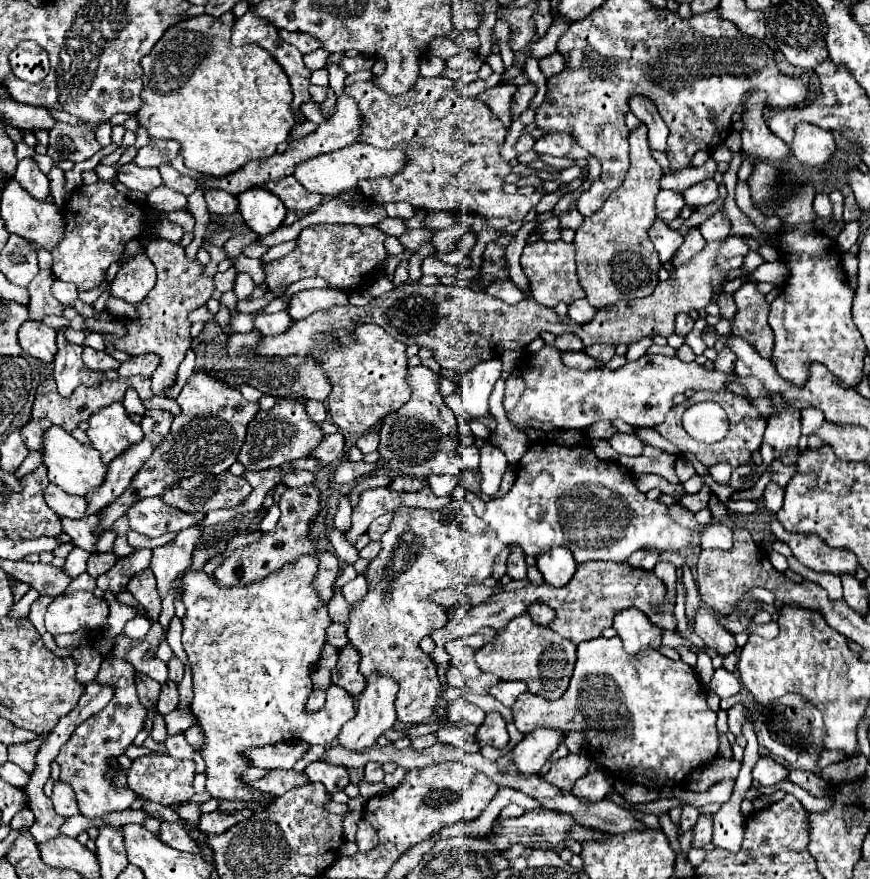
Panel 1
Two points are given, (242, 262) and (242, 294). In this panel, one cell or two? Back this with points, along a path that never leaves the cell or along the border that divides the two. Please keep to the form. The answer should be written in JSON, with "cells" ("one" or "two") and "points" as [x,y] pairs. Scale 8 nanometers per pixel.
{"cells":"two","points":[[238,273],[249,274],[249,276],[251,276],[256,285]]}

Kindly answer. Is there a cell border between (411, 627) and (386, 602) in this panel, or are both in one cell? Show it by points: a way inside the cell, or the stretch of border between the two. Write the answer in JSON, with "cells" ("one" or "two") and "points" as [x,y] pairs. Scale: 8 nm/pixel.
{"cells":"one","points":[[399,617]]}

